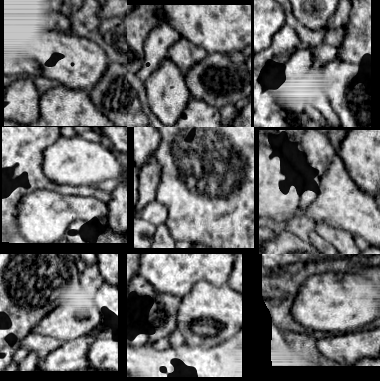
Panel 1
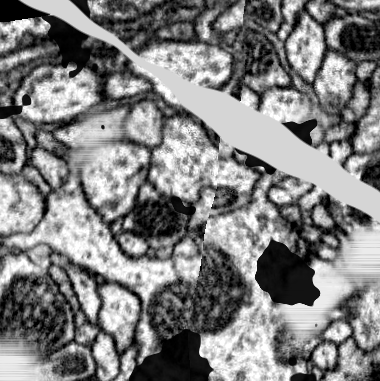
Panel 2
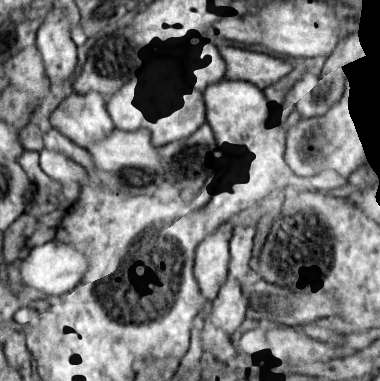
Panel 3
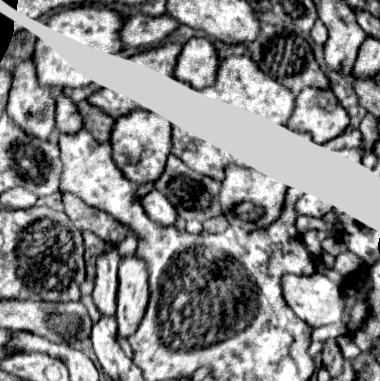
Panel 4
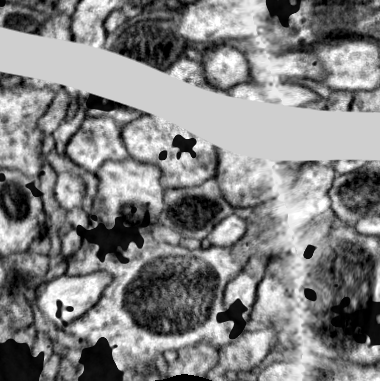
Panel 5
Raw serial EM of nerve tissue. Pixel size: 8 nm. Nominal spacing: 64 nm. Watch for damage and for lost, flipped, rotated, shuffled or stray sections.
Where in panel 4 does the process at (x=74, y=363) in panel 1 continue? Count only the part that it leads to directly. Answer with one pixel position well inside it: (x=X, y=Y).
(x=40, y=370)

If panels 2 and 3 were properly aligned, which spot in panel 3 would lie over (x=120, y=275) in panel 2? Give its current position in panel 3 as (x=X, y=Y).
(x=210, y=222)

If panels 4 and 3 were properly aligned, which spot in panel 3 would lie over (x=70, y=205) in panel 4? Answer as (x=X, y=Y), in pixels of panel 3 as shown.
(x=280, y=190)

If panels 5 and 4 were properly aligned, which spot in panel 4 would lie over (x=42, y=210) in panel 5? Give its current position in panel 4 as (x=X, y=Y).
(x=342, y=218)

